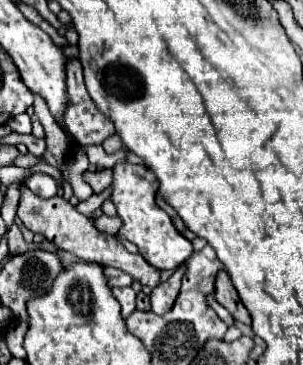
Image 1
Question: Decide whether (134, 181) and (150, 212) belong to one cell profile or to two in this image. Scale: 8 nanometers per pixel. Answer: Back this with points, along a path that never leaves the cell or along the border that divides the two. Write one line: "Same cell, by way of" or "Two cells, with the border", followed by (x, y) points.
Same cell, by way of (148, 197)

